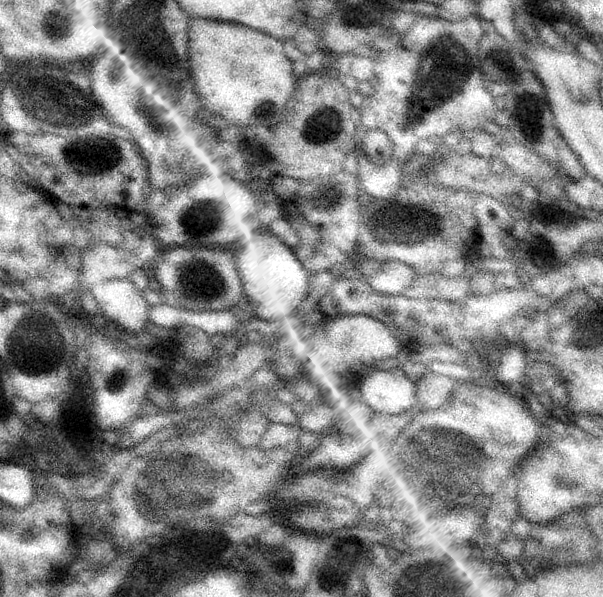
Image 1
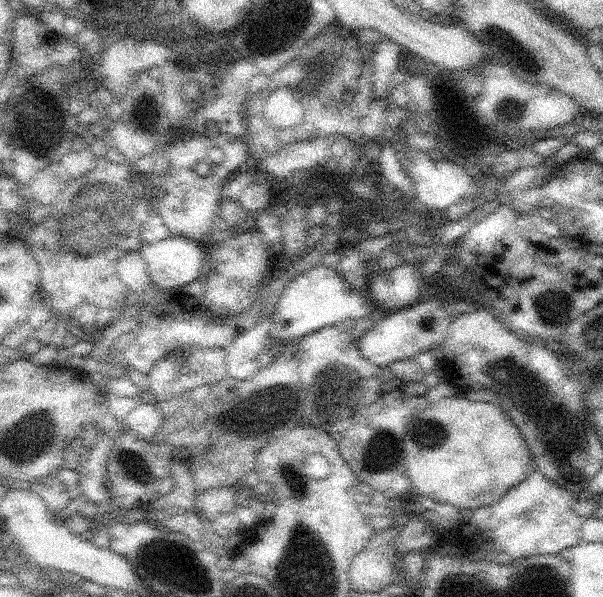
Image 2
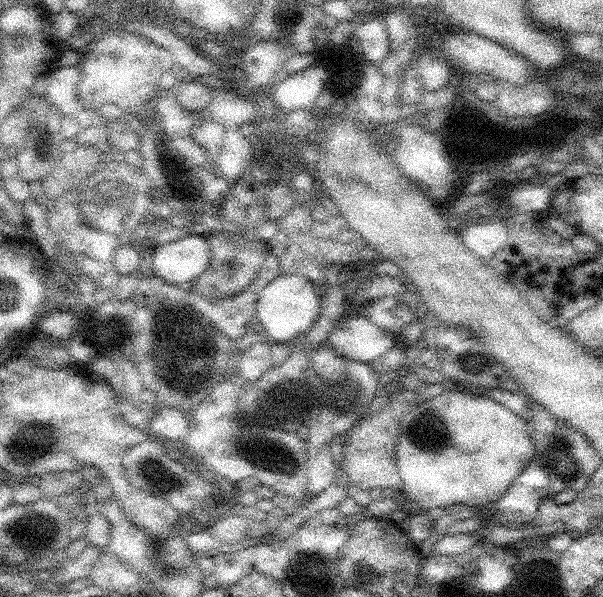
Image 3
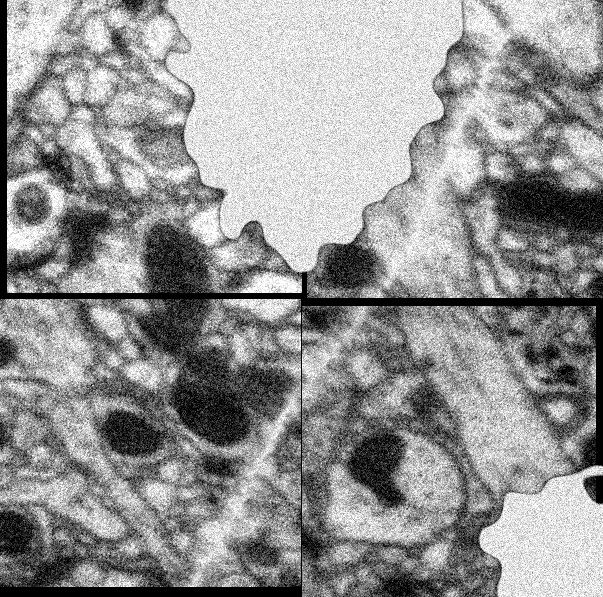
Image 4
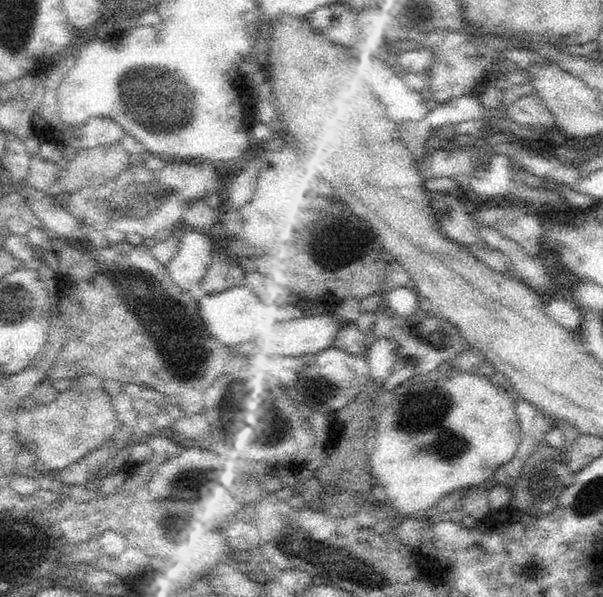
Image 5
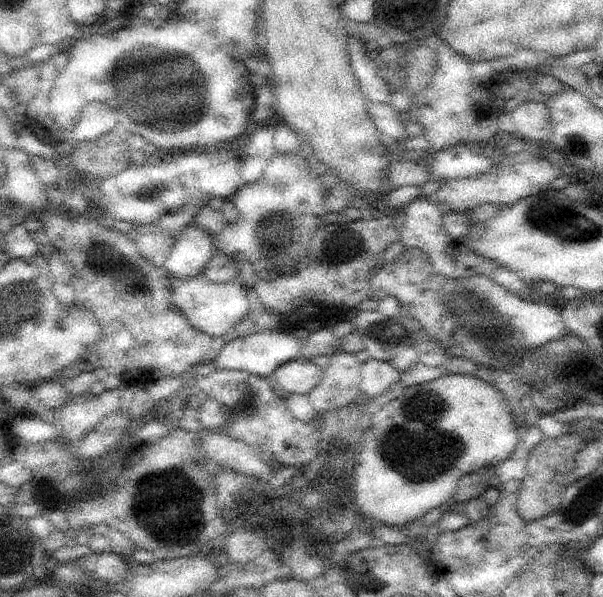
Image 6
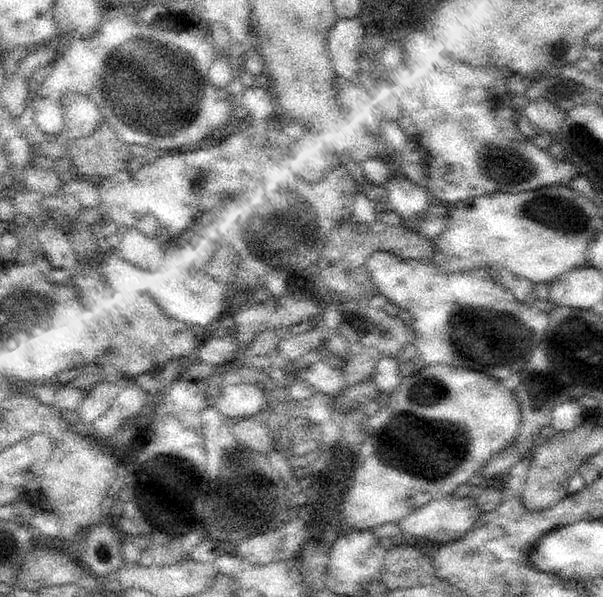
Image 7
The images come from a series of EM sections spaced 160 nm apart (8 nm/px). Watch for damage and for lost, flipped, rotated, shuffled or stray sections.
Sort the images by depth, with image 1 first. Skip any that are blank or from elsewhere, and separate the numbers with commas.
1, 2, 3, 4, 5, 6, 7

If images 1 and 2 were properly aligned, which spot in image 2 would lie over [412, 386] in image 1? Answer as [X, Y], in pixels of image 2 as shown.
[155, 283]

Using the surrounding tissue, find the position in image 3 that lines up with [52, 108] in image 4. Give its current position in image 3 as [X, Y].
[2, 197]

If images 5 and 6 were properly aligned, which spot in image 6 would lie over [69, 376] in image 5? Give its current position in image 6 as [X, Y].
[71, 370]

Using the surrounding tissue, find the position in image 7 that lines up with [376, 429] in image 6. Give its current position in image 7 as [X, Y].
[382, 424]

